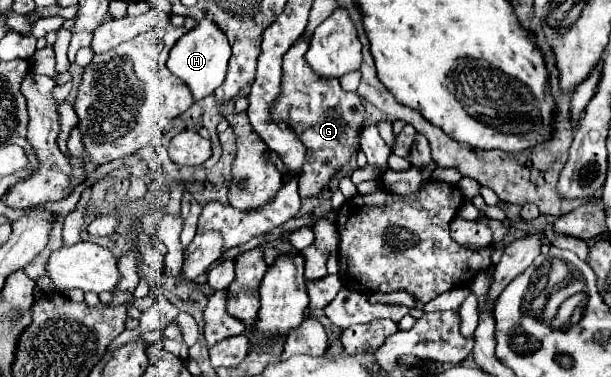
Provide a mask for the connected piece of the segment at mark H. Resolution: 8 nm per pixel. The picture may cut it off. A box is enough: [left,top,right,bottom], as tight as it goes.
[167,19,231,101]

